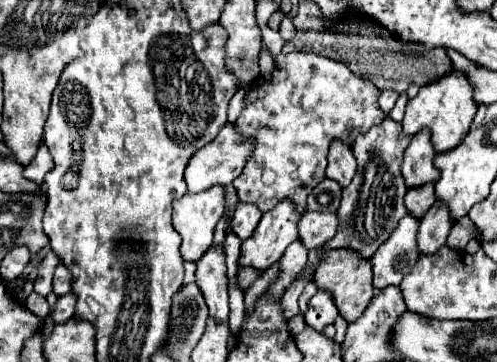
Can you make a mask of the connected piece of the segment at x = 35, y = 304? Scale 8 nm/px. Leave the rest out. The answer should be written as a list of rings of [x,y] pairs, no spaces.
[[[34,291],[27,298],[26,307],[35,315],[42,315],[42,317],[48,315],[48,303],[46,303],[46,298]]]

